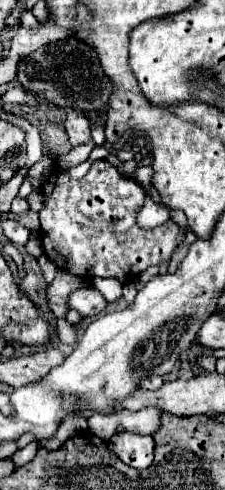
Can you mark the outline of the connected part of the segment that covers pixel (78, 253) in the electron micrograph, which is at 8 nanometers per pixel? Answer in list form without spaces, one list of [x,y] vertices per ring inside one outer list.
[[[106,159],[94,161],[90,171],[82,179],[70,179],[66,171],[60,171],[56,167],[56,179],[50,193],[44,195],[44,207],[40,211],[40,239],[46,257],[64,271],[72,271],[72,275],[78,277],[114,277],[120,283],[132,283],[144,269],[150,265],[160,265],[164,259],[172,255],[172,251],[182,243],[184,233],[182,229],[166,221],[164,225],[144,231],[136,225],[136,213],[144,205],[146,193],[142,185],[128,175],[120,175],[116,167],[112,167]]]

